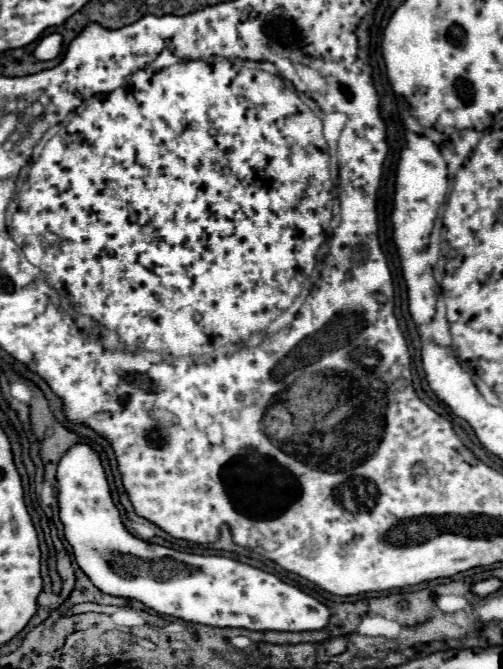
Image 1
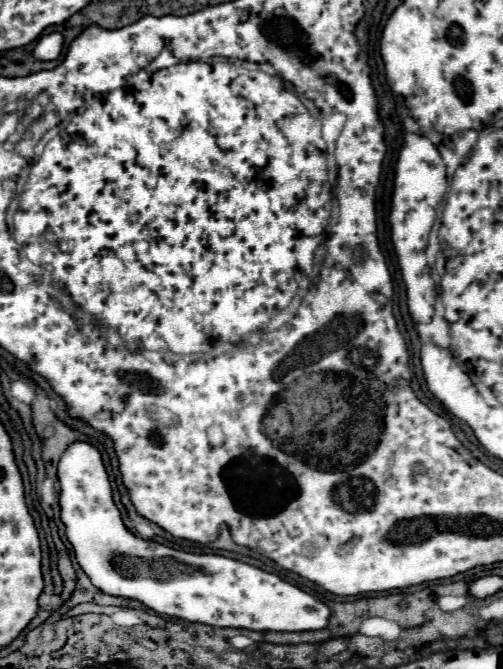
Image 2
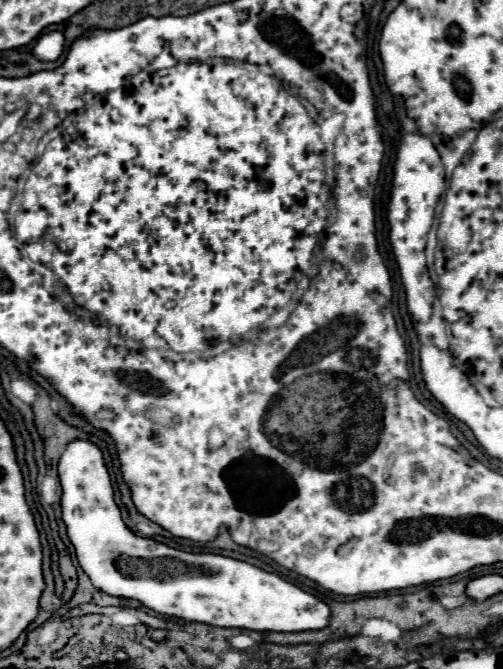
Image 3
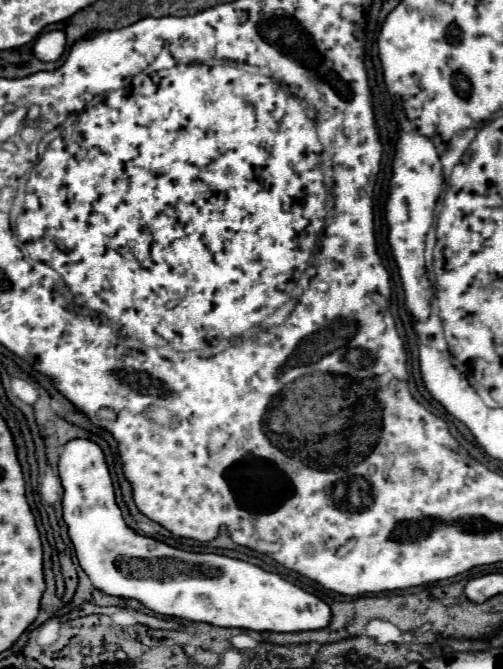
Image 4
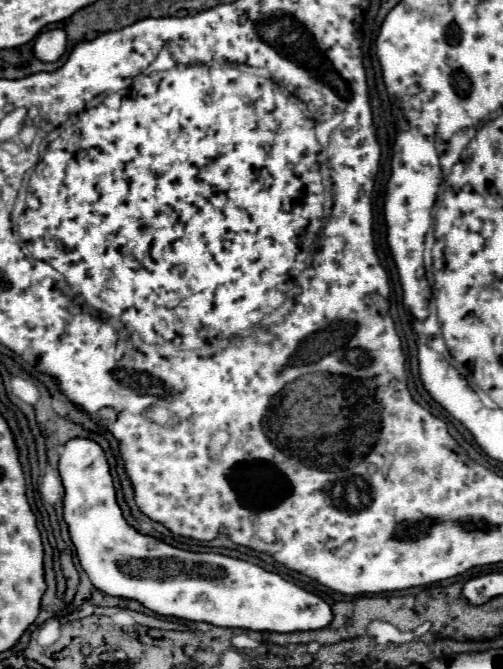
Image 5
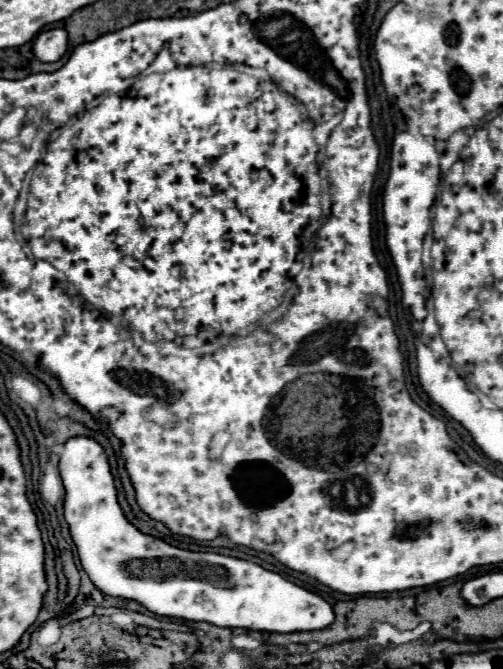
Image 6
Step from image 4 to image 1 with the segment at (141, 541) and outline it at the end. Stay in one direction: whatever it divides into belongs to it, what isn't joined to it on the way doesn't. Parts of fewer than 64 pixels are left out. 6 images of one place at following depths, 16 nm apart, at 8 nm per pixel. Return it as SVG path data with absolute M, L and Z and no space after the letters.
M74 444L66 450L58 464L58 506L60 520L64 524L66 540L74 550L74 558L90 582L110 596L122 596L142 602L144 606L156 610L164 616L174 616L186 622L222 626L222 628L246 628L246 630L276 630L276 632L304 632L304 630L322 630L328 624L330 610L312 598L310 594L298 590L292 584L282 582L278 576L258 570L254 566L242 564L224 556L202 556L178 552L160 544L146 542L130 534L122 520L120 512L112 502L112 490L106 478L106 472L100 462L100 454L88 444Z

